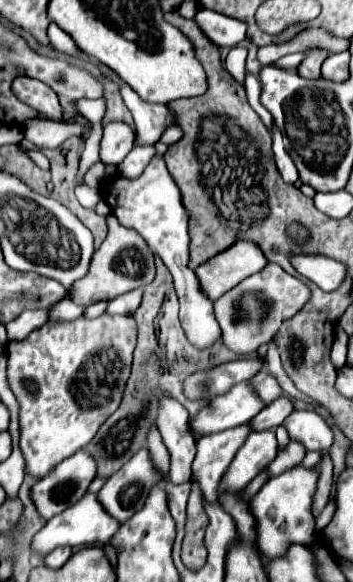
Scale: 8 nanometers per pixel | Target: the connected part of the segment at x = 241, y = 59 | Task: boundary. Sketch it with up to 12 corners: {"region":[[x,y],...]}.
{"region":[[236,45],[228,53],[225,66],[244,87],[247,49]]}

